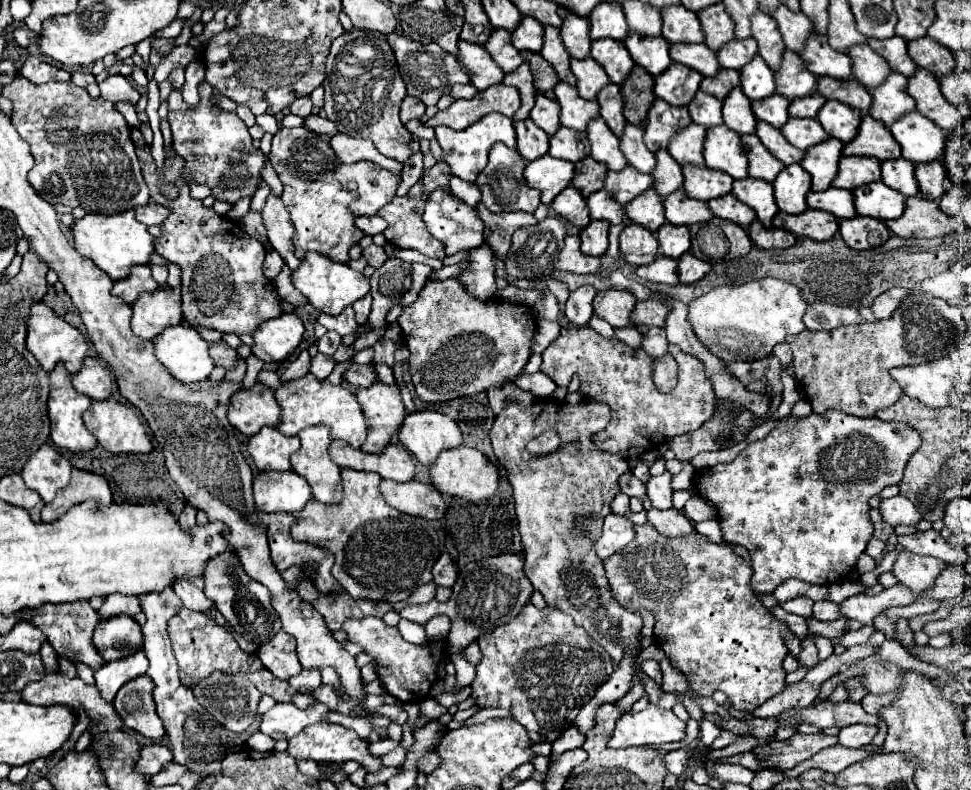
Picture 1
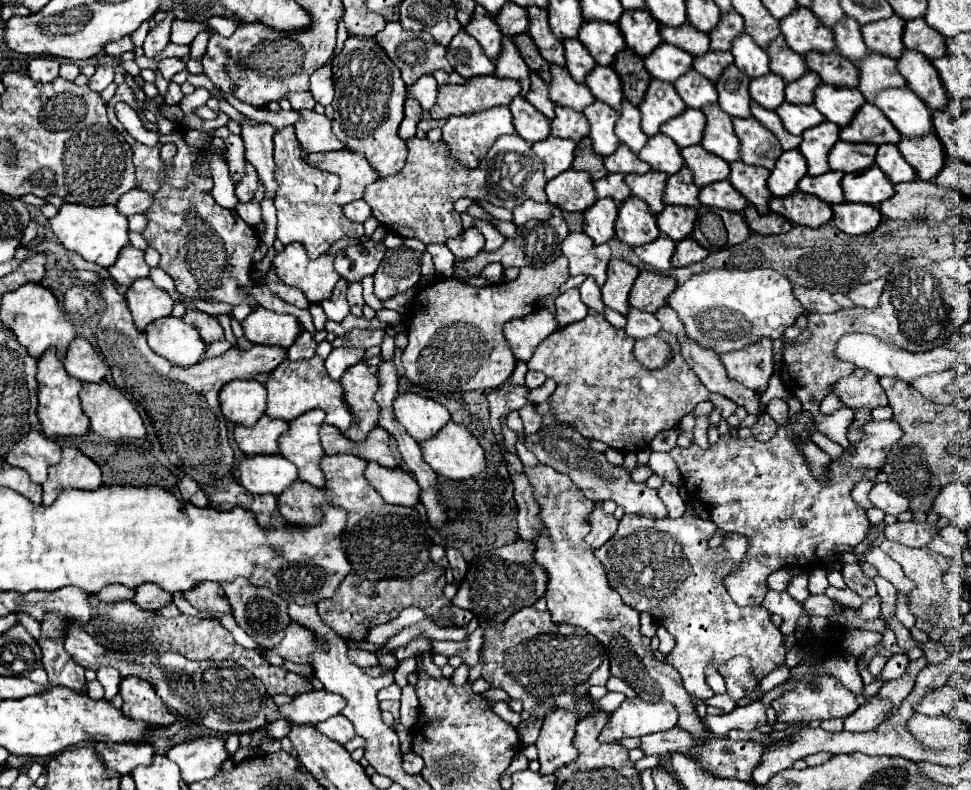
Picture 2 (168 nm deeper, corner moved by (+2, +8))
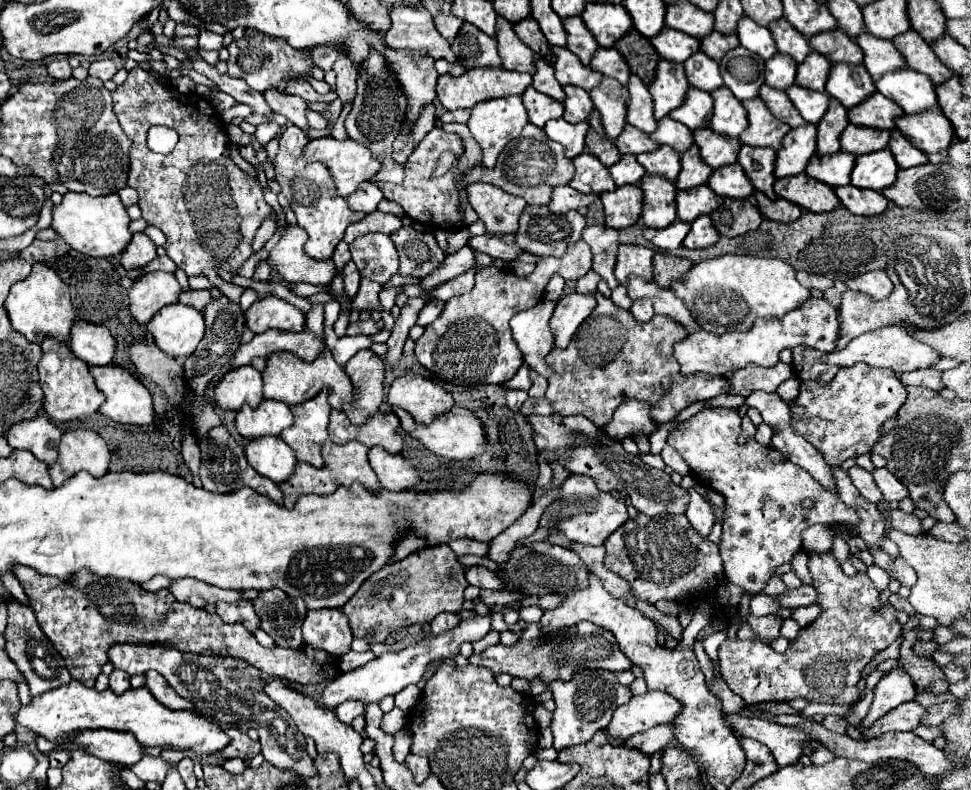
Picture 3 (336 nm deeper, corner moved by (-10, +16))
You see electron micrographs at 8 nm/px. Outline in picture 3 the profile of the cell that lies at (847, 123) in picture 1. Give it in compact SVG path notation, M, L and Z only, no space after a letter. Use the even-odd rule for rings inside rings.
M835 64L827 78L827 94L837 98L847 110L861 104L875 92L875 82L863 66Z

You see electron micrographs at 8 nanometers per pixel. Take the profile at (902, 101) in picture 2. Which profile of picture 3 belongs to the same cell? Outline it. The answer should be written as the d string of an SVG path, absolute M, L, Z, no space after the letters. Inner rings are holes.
M911 68L889 72L887 76L879 78L875 86L883 96L897 102L905 114L919 114L939 106L933 82L925 74Z

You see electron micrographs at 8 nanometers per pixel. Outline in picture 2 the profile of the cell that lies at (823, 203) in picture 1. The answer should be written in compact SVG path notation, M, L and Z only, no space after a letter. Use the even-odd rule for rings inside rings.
M825 172L821 176L803 176L799 180L799 190L801 192L807 192L807 194L813 194L817 198L821 198L823 202L827 204L839 204L843 202L843 188L841 188L841 178L843 178L843 172Z

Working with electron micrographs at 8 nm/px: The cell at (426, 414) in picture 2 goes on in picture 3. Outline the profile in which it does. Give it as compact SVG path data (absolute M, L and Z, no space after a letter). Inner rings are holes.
M419 374L397 378L387 392L387 402L407 410L419 424L431 424L437 416L455 406L451 392Z

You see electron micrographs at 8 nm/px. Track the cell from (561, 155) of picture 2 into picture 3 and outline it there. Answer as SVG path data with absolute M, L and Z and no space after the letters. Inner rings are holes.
M563 118L551 120L551 122L545 124L545 134L565 148L565 156L569 160L573 160L575 156L579 156L585 150L585 134L587 134L587 130L589 130L587 122L569 124Z

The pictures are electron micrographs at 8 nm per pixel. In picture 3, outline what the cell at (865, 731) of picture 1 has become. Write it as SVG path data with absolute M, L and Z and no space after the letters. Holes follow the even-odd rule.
M893 668L887 676L883 676L883 680L875 686L875 698L873 704L867 712L867 716L863 718L861 726L869 728L875 720L879 720L881 716L885 716L887 712L891 712L893 708L897 708L903 702L911 702L915 698L915 684L913 680L907 676L907 672Z

